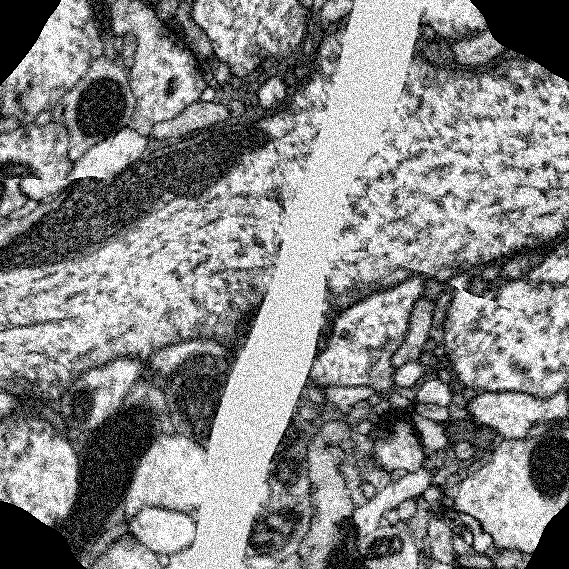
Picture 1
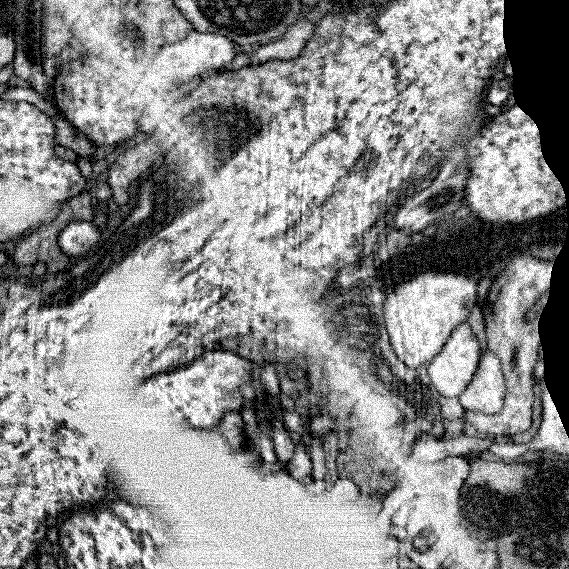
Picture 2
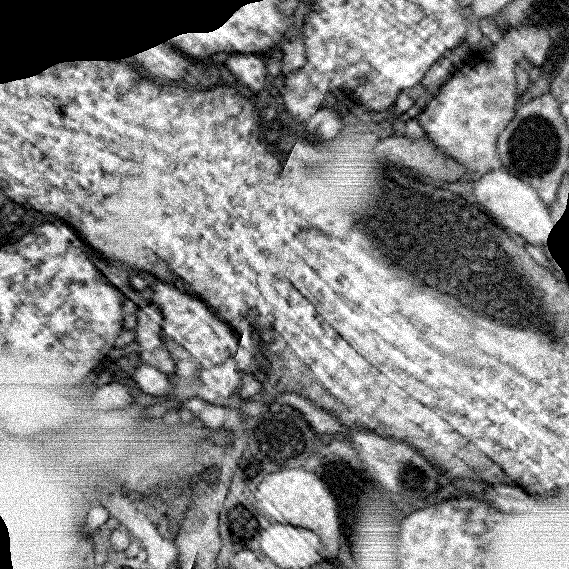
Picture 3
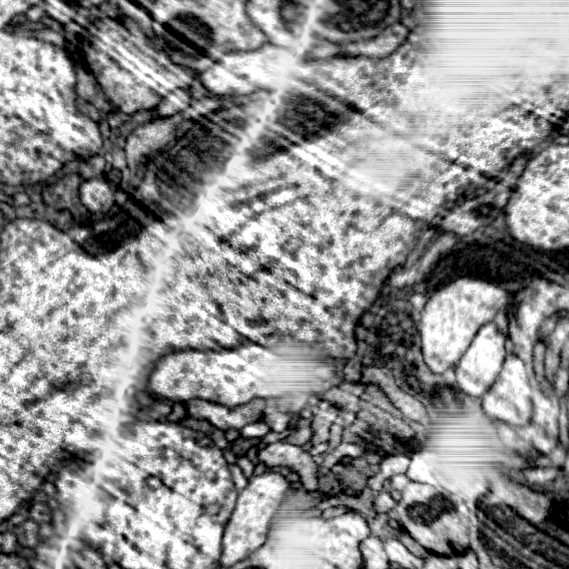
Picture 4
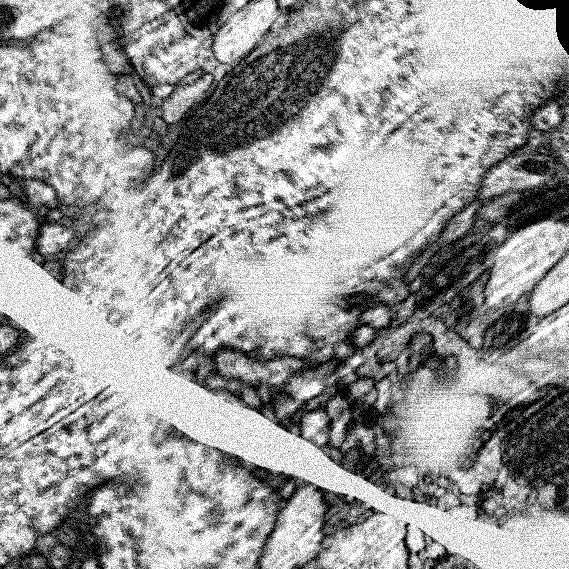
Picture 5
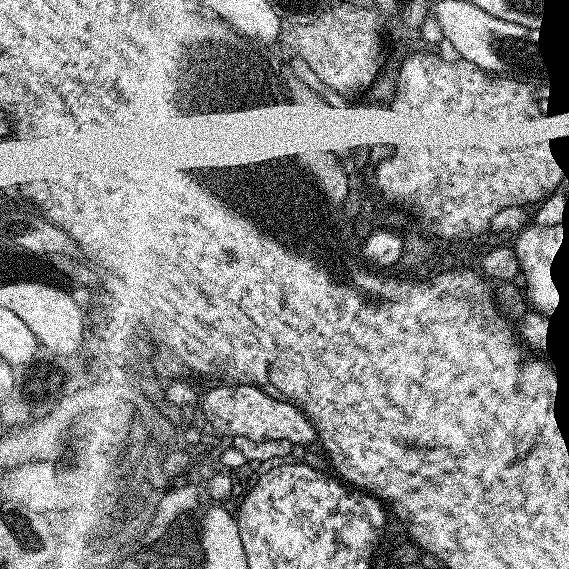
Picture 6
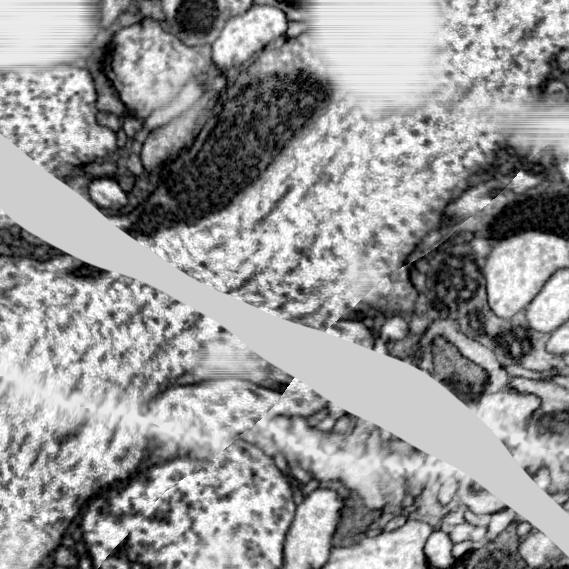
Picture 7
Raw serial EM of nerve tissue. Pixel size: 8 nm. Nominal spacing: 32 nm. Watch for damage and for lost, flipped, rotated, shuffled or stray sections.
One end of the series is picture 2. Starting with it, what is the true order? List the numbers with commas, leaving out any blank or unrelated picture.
2, 4, 7, 6, 5, 3, 1

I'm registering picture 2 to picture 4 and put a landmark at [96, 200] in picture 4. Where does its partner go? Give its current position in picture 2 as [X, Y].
[76, 241]

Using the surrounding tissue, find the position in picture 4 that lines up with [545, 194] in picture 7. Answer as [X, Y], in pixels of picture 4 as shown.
[481, 239]

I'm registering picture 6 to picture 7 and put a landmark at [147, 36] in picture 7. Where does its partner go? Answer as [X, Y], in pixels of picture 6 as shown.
[346, 18]

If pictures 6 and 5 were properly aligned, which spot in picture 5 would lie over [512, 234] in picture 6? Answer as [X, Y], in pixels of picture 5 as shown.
[37, 212]

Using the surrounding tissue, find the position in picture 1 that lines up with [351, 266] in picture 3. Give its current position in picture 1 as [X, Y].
[179, 214]

